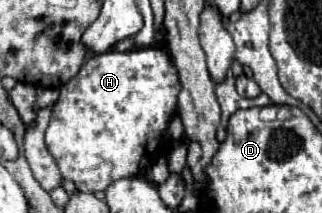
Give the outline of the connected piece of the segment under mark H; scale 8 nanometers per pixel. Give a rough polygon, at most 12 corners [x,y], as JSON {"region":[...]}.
{"region":[[163,49],[93,55],[47,147],[79,191],[149,169],[177,111]]}

